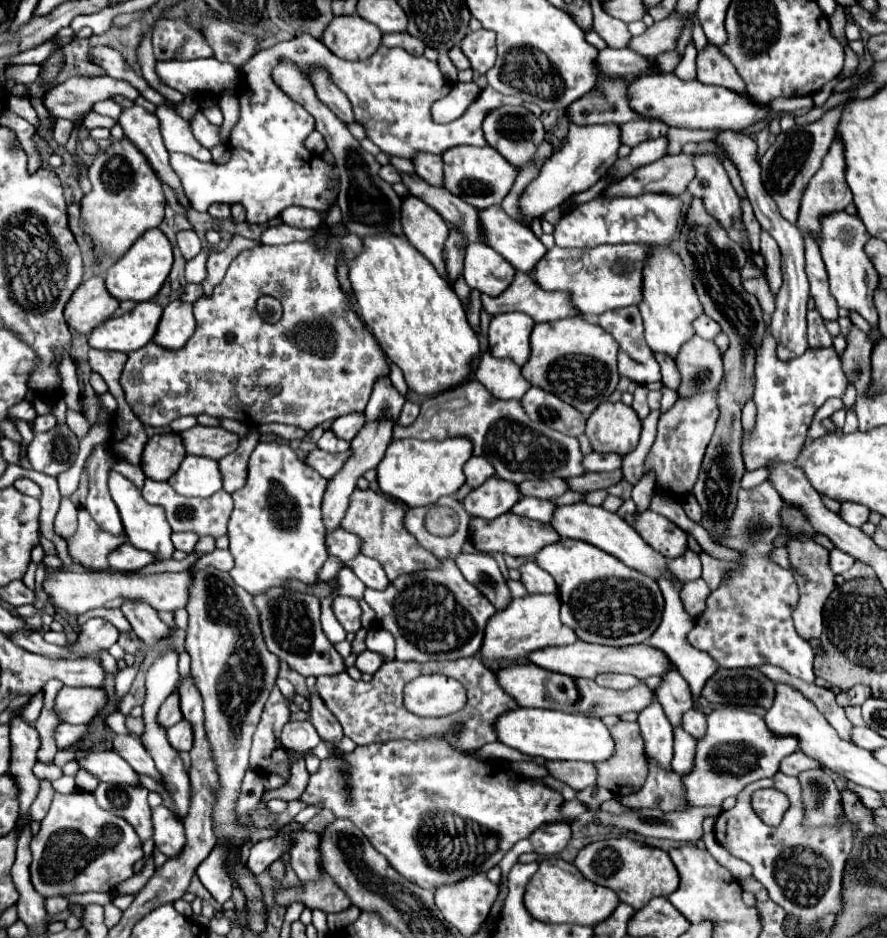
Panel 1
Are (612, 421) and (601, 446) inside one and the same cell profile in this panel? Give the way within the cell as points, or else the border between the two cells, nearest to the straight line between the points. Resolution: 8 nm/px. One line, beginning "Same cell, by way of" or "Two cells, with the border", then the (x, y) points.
Same cell, by way of (610, 438)

